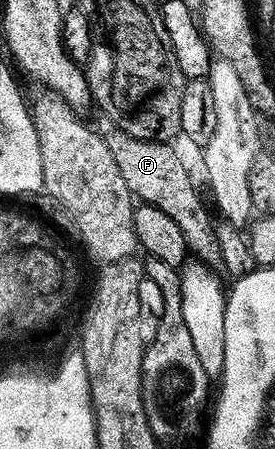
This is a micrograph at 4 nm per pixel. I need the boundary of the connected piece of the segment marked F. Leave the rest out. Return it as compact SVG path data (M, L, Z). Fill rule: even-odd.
M98 112L96 116L97 133L111 151L116 166L119 167L124 182L127 183L134 198L142 204L159 207L174 219L179 225L179 231L183 233L184 241L192 256L208 265L218 264L221 255L213 218L211 219L182 157L173 149L174 146L170 142L135 139L121 127L116 127L106 113Z

